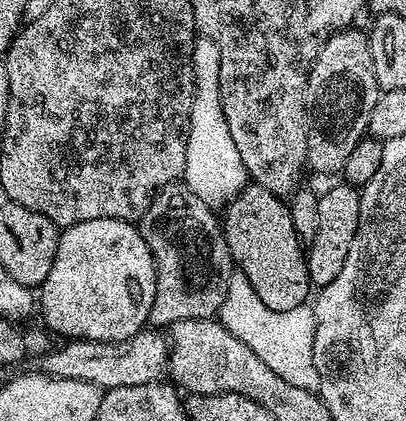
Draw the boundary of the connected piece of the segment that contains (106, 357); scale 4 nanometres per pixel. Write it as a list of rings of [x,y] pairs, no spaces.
[[[143,330],[132,334],[132,338],[112,342],[67,339],[63,344],[66,344],[63,348],[46,352],[39,358],[37,371],[45,372],[47,376],[95,384],[103,390],[161,381],[167,375],[170,363],[170,341],[158,330]]]

